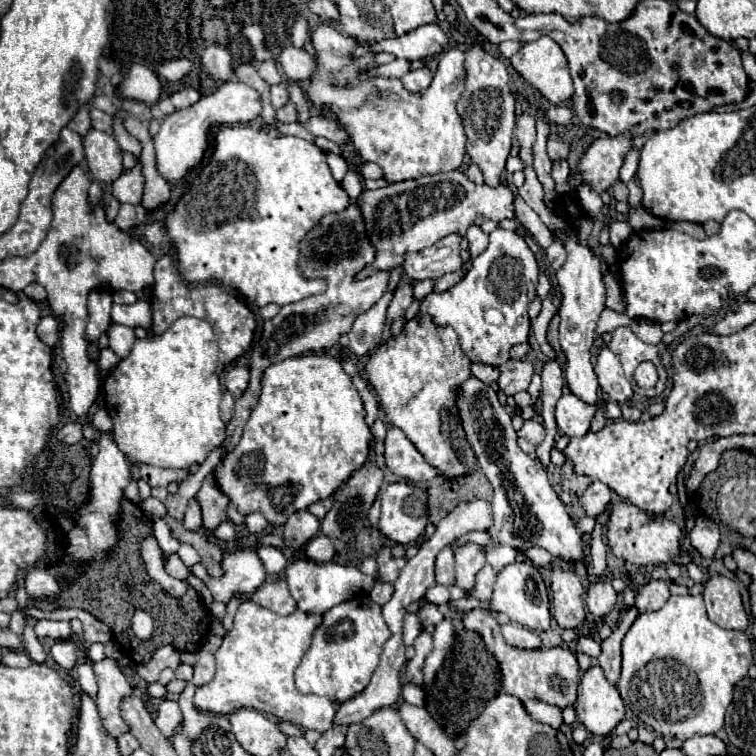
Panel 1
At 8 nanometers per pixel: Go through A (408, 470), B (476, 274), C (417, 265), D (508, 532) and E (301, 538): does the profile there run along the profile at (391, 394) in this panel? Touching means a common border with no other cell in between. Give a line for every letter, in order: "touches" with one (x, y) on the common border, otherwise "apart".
A: touches (415, 447)
B: touches (447, 326)
C: apart
D: touches (461, 424)
E: apart

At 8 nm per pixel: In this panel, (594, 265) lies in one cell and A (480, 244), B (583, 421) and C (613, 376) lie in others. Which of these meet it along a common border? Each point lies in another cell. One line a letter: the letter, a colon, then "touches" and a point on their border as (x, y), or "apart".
A: apart
B: touches (580, 399)
C: touches (596, 376)

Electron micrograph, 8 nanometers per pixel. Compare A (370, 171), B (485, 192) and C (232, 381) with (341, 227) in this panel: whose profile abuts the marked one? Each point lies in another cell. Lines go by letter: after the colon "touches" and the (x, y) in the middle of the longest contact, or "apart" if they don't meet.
A: apart
B: touches (373, 247)
C: touches (247, 384)

